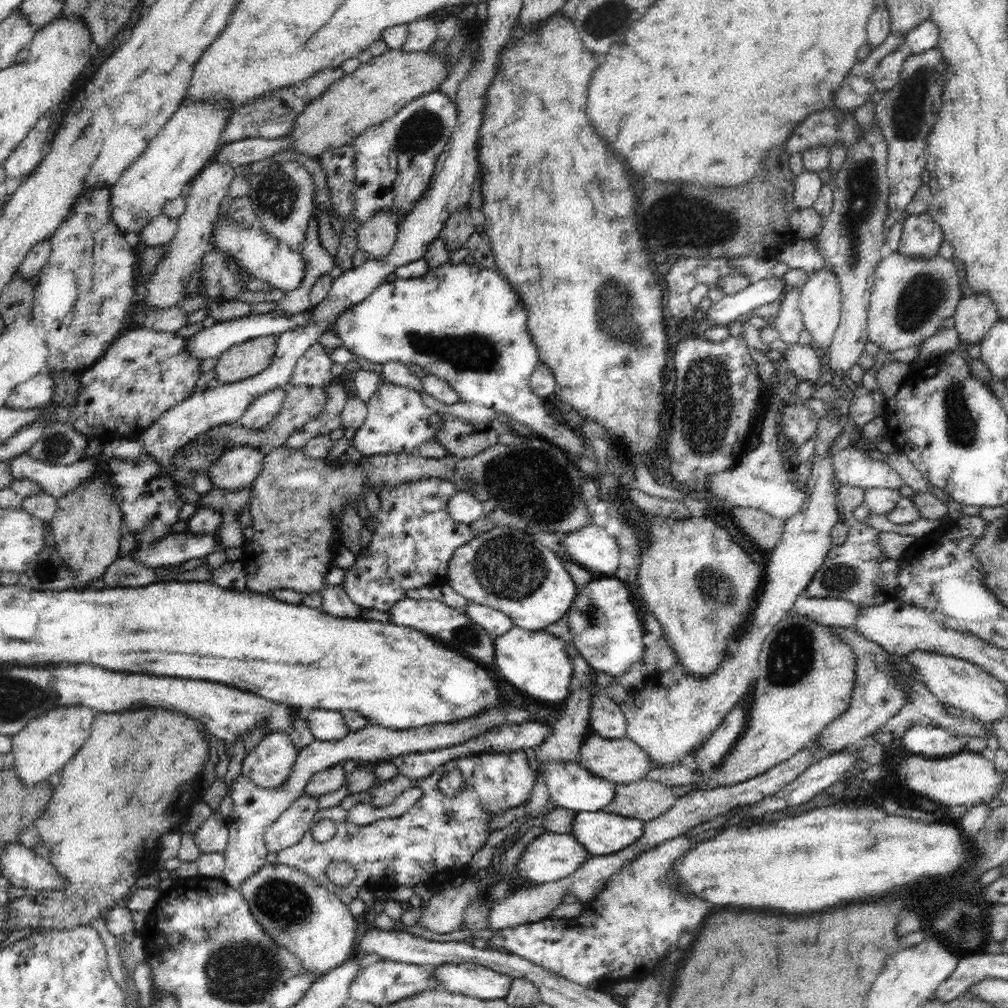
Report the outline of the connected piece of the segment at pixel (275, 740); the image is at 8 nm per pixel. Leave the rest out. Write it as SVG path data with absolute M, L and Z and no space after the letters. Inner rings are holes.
M290 734L263 736L254 750L247 750L242 775L262 789L280 789L289 780L299 750Z

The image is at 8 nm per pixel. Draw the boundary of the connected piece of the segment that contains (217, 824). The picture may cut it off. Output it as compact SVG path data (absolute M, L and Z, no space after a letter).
M216 810L194 831L192 839L203 853L224 853L229 839L227 818Z

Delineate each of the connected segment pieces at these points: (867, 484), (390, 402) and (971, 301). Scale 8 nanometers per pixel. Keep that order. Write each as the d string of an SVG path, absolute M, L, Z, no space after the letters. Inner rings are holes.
M851 444L832 455L835 477L841 484L858 488L881 488L900 490L907 494L909 489L892 467L880 460L874 460L859 447Z
M383 381L367 402L367 416L358 428L352 444L365 457L376 454L415 454L417 449L431 440L441 425L438 411L421 401L421 394L412 388Z
M982 293L960 300L952 317L961 341L969 344L978 344L999 320L994 301Z

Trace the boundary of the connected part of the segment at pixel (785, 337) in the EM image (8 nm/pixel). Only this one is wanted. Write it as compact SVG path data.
M788 286L784 290L784 298L780 301L780 309L774 318L749 316L749 323L760 330L774 326L782 344L798 343L800 331L804 328L803 316L799 309L800 290L798 286Z

